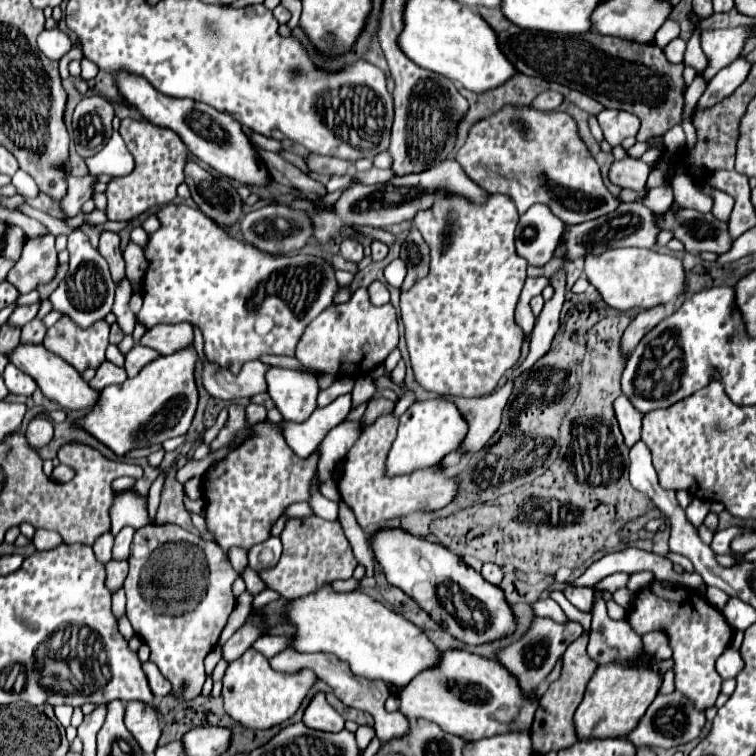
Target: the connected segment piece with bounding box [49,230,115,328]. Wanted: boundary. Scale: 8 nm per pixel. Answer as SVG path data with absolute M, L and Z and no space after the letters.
M75 230L69 236L67 250L69 250L69 272L65 280L57 286L57 290L49 296L49 300L53 302L55 310L69 314L69 318L77 326L89 328L91 324L95 324L97 320L103 320L111 312L113 302L115 302L115 284L111 280L105 258L101 258L99 250L91 246L89 238L81 230Z

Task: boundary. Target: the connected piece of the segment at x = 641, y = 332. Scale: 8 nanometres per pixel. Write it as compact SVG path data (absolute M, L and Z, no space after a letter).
M653 306L641 314L635 316L635 320L629 324L629 328L625 330L623 334L623 340L621 340L621 348L625 350L625 354L629 354L637 342L649 332L653 330L663 318L667 316L667 306Z

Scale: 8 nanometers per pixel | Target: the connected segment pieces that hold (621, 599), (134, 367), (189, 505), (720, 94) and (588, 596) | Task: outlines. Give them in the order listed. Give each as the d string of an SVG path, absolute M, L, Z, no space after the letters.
M619 588L617 592L613 592L613 600L615 600L617 604L621 604L621 606L629 612L629 608L633 606L633 592L627 590L627 588Z
M133 346L133 350L127 354L125 358L125 370L127 370L127 376L133 378L137 376L149 362L161 358L161 354L153 348L147 348L147 346Z
M184 495L183 501L188 512L194 512L205 518L205 501L200 498L198 500L191 500Z
M739 56L737 60L733 60L729 66L725 66L723 70L719 70L713 80L707 84L705 94L699 100L699 108L709 108L715 106L717 102L721 102L725 96L733 94L749 76L751 72L751 62L745 56Z
M567 586L563 590L563 594L565 594L565 598L575 608L579 608L583 612L589 612L591 610L591 600L593 600L593 590L591 588L571 588L571 586Z

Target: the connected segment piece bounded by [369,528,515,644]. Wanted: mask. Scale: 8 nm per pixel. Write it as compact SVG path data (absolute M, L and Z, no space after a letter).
M377 528L369 536L369 548L371 548L373 558L381 566L387 582L405 590L405 594L409 594L433 620L441 622L449 630L449 634L463 640L465 644L491 642L495 638L501 638L515 630L515 618L505 600L503 590L499 586L485 582L479 572L475 572L473 568L463 564L451 550L443 548L441 544L429 542L421 536L413 536L403 528Z

